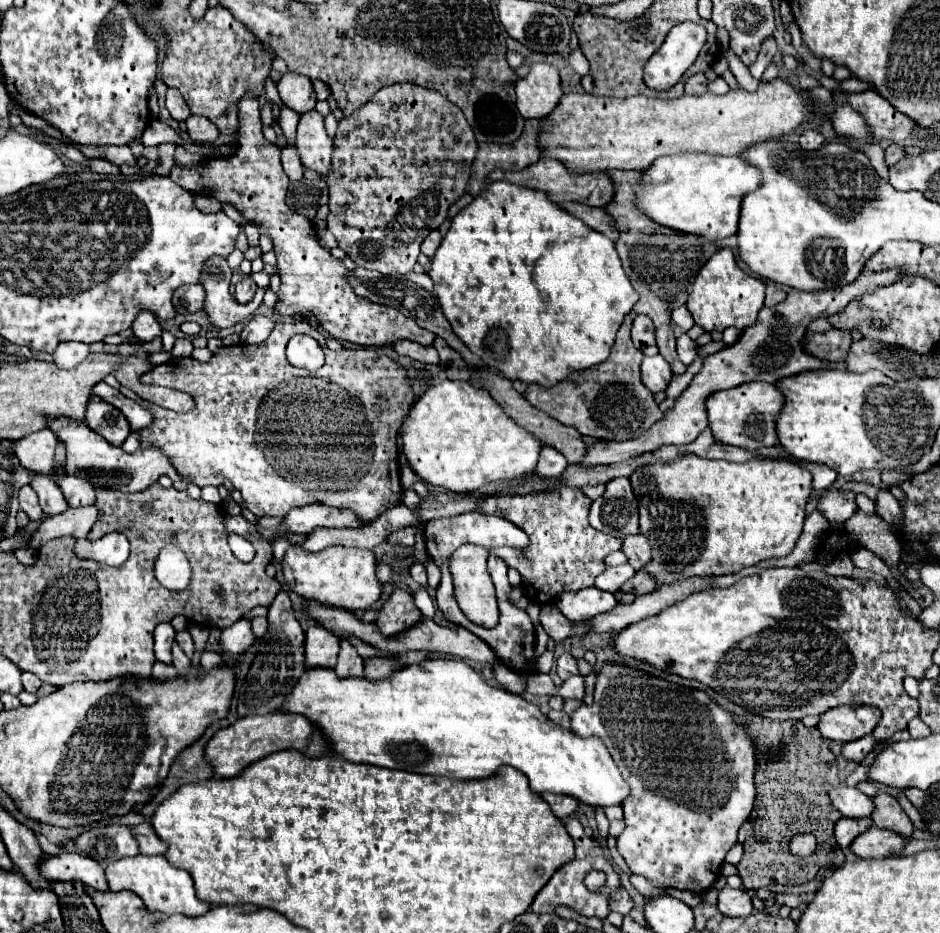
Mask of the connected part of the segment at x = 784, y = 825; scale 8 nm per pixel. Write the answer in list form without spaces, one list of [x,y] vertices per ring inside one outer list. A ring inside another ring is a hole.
[[[732,714],[732,720],[740,726],[748,728],[748,734],[752,734],[752,740],[756,742],[756,802],[754,810],[750,814],[750,824],[754,828],[754,834],[744,844],[744,858],[738,864],[740,878],[746,886],[746,890],[760,890],[770,884],[806,884],[816,878],[820,868],[838,868],[844,864],[844,852],[840,846],[836,846],[834,840],[834,824],[840,818],[838,810],[830,804],[828,790],[836,788],[838,782],[838,766],[836,756],[830,752],[830,740],[826,740],[818,728],[806,728],[800,720],[768,720],[762,716],[736,716]],[[798,834],[814,834],[818,848],[812,854],[812,858],[800,858],[790,852],[790,840]]]

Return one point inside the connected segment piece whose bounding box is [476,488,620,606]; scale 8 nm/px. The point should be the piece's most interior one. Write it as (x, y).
(565, 554)

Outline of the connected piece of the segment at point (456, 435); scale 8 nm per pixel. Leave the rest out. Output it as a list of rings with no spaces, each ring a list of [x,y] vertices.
[[[444,380],[436,386],[430,386],[422,398],[418,398],[400,428],[404,442],[404,456],[410,468],[428,484],[444,488],[450,492],[472,492],[488,482],[514,480],[524,474],[534,472],[542,444],[536,442],[532,434],[512,422],[504,410],[490,398],[486,390],[476,390],[470,382]]]

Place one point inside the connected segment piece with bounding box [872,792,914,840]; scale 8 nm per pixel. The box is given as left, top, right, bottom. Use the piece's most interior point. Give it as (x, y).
(888, 814)

